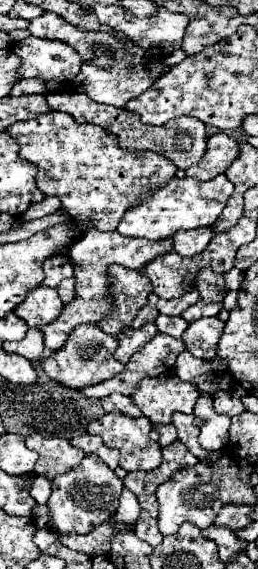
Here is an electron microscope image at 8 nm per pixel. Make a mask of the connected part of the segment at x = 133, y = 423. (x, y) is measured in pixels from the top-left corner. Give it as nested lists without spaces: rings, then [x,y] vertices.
[[[105,413],[103,417],[91,421],[87,431],[91,435],[99,435],[107,447],[115,447],[121,451],[119,467],[125,471],[149,471],[149,469],[159,467],[159,463],[161,463],[161,445],[149,441],[151,421],[147,417],[131,419],[131,417],[119,415],[119,413]]]

